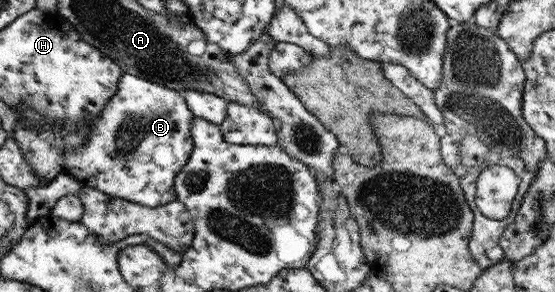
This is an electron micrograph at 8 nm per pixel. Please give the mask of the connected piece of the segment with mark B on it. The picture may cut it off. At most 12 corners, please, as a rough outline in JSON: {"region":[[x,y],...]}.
{"region":[[123,74],[64,173],[147,207],[193,153],[183,92]]}

